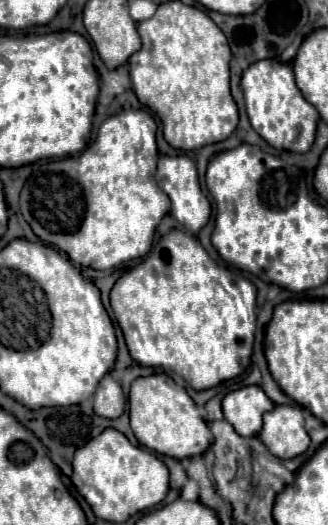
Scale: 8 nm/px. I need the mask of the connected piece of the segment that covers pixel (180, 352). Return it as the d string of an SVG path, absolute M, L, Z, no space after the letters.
M173 229L161 237L137 267L115 281L109 299L127 349L139 365L171 369L197 391L237 377L249 367L255 337L255 287L213 261L191 233Z

